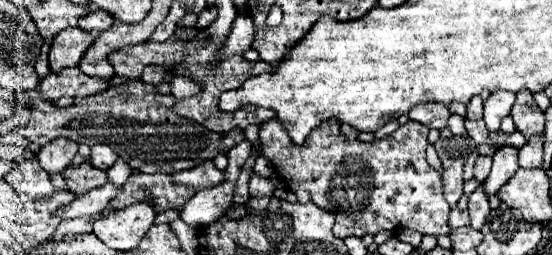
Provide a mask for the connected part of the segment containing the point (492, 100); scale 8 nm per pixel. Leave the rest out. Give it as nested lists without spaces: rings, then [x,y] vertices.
[[[496,90],[490,94],[490,98],[484,102],[484,122],[490,132],[500,130],[500,120],[510,114],[514,104],[514,92],[508,90]]]

